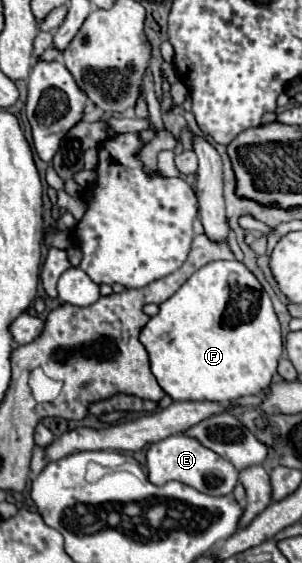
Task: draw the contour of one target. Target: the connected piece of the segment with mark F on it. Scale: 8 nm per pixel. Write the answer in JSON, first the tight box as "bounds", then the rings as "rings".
{"bounds":[139,259,283,403],"rings":[[[237,259],[211,261],[195,271],[171,299],[159,305],[159,315],[151,317],[139,339],[149,353],[153,375],[173,401],[229,403],[243,395],[257,395],[271,383],[283,351],[281,325],[271,297],[245,263]]]}

